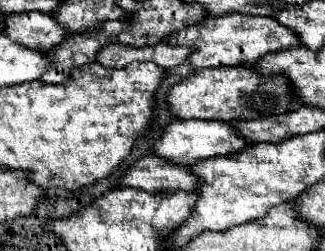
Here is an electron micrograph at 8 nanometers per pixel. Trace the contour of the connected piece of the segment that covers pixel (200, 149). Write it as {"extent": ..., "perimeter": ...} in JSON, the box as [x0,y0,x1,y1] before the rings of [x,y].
{"extent":[152,119,248,165],"perimeter":[[[174,119],[170,125],[166,125],[166,129],[162,131],[162,135],[154,141],[152,151],[154,155],[176,163],[176,165],[194,165],[198,161],[204,161],[208,157],[214,155],[230,155],[236,153],[240,149],[244,149],[248,143],[244,139],[238,139],[236,131],[232,125],[226,125],[224,121],[180,121]]]}

